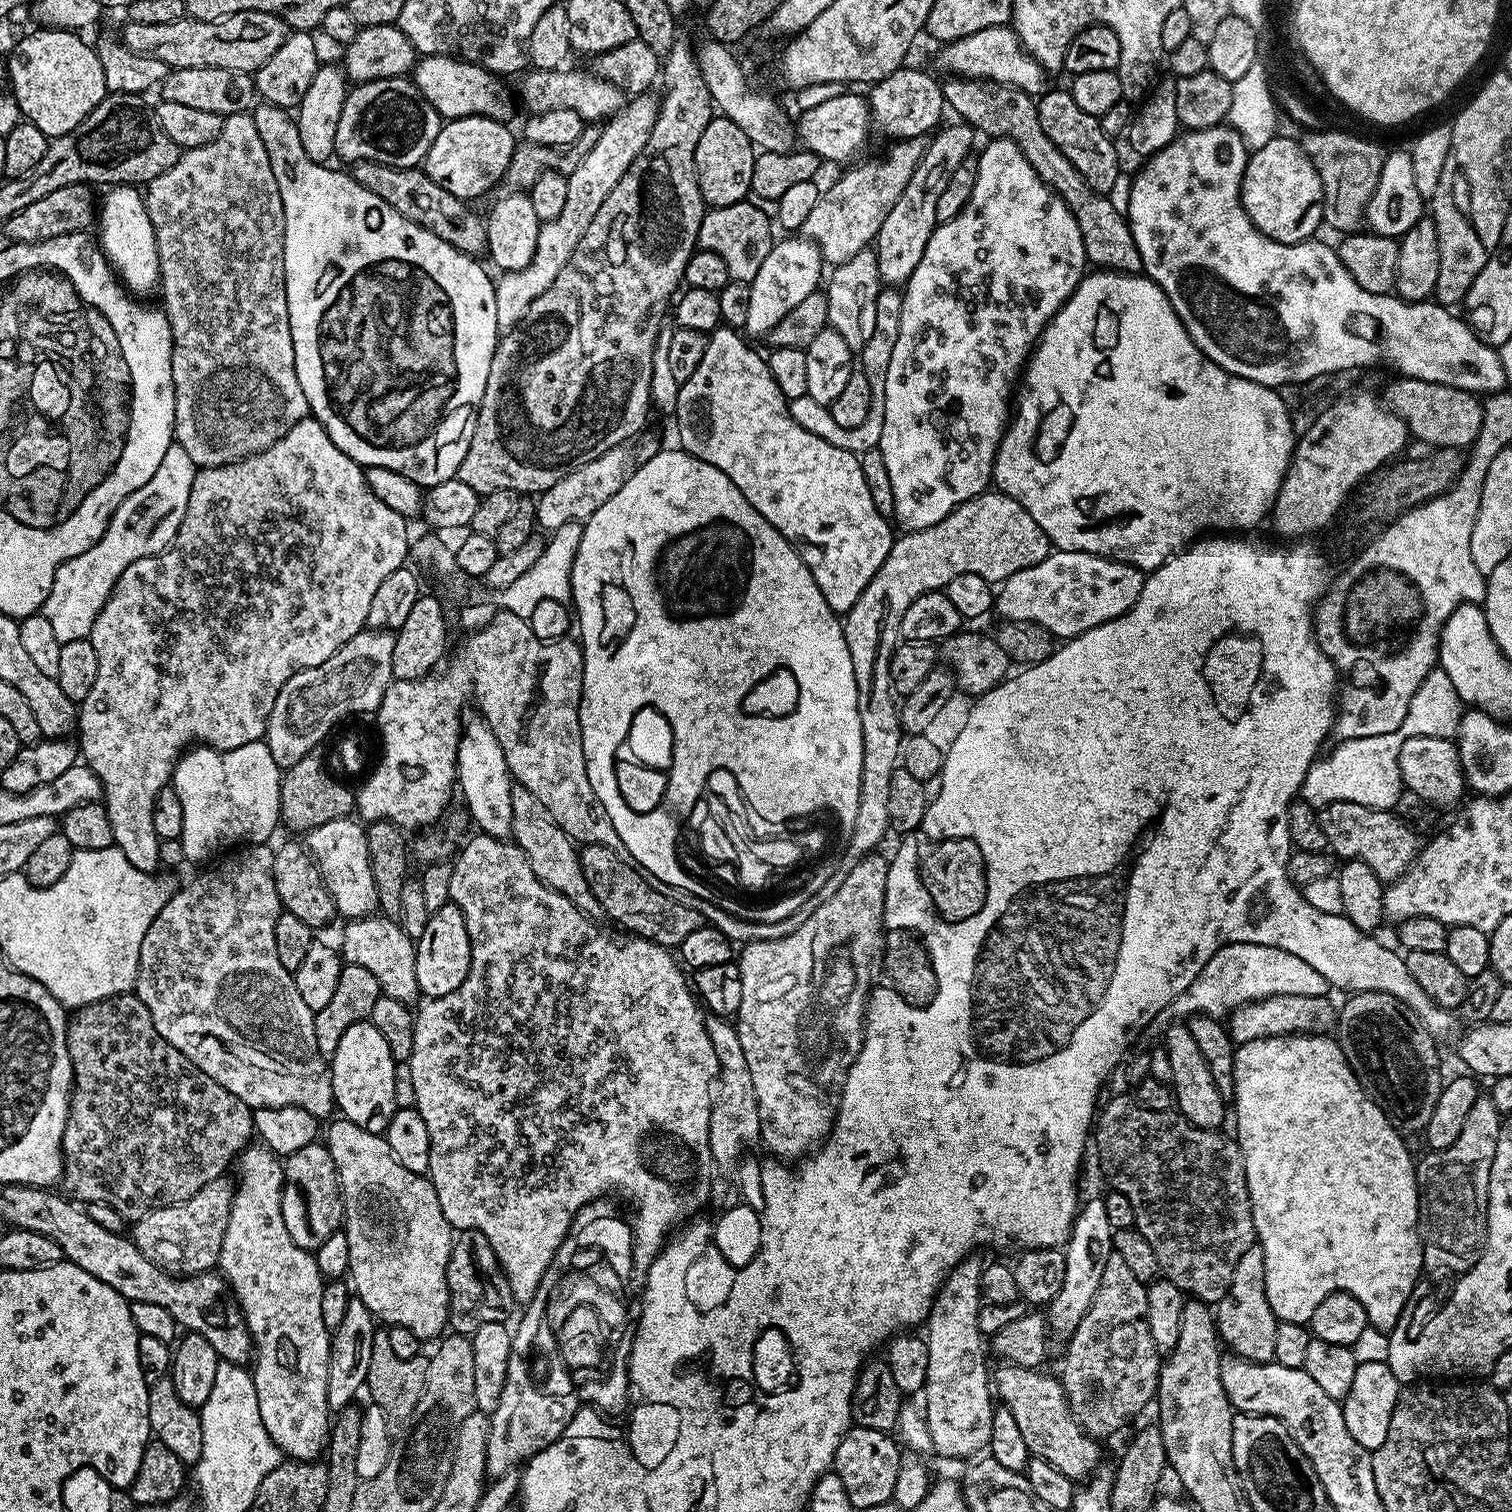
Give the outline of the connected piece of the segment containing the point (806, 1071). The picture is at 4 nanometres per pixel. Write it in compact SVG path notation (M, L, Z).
M869 854L861 858L854 870L846 874L846 880L829 901L819 905L810 918L794 934L786 934L776 941L754 940L743 945L744 953L739 953L738 963L742 974L742 1006L736 1011L734 1023L738 1042L742 1042L742 1054L746 1054L746 1066L750 1066L750 1078L754 1081L756 1110L761 1116L760 1140L769 1148L773 1157L784 1162L796 1162L807 1157L821 1142L827 1140L832 1125L836 1123L840 1107L840 1095L846 1082L850 1066L858 1058L864 1045L866 1031L866 1009L872 988L872 971L884 956L886 949L886 929L884 926L884 903L886 902L886 874L889 857Z

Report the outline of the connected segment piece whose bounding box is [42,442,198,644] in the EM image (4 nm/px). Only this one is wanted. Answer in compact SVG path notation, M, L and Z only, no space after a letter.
M172 443L158 470L154 470L154 478L124 499L108 521L108 529L100 541L58 566L42 614L61 644L89 639L94 622L122 570L126 570L130 562L138 562L138 558L157 556L171 544L178 534L178 526L182 526L182 518L186 518L186 502L190 502L190 486L194 486L197 471L190 454L186 454L180 444Z

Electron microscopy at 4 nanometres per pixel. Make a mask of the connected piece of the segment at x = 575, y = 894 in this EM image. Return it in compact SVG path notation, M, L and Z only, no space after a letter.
M519 786L513 787L512 801L514 802L514 822L511 837L516 847L526 854L534 874L548 888L570 898L570 902L574 902L574 906L578 906L587 916L595 917L601 911L600 903L594 898L586 874L582 874L580 854L572 837L567 836L557 826L552 815L545 810L542 802L538 802L538 798L534 798L530 790Z

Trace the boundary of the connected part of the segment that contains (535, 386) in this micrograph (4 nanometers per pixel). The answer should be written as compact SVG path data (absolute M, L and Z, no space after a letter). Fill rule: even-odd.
M677 38L670 46L668 55L663 57L662 72L664 96L662 95L660 100L660 117L656 119L650 130L650 138L646 142L646 146L642 146L638 158L630 166L630 170L626 170L626 174L622 174L618 186L614 186L614 190L610 190L606 202L602 202L598 214L594 214L594 222L590 222L586 234L582 234L582 242L578 242L574 254L570 254L570 262L566 262L566 266L562 266L562 274L558 274L558 278L554 278L550 290L546 290L546 294L534 298L534 302L530 302L530 308L526 310L522 319L510 331L499 337L496 352L492 355L490 362L490 374L486 378L486 390L482 394L482 402L476 415L474 434L470 438L466 458L462 458L462 466L458 466L455 474L455 479L466 482L466 486L470 486L481 496L490 494L494 490L514 490L521 494L542 493L550 486L554 486L554 482L558 482L558 478L566 478L566 474L573 468L606 454L606 450L627 445L628 439L631 441L645 431L647 424L644 423L648 420L648 412L650 413L652 402L650 382L652 381L652 359L658 343L656 331L660 328L656 319L663 314L664 303L668 299L671 301L677 295L684 279L687 262L698 248L700 227L706 205L696 177L696 147L698 146L698 138L702 138L706 126L714 118L712 95L708 92L706 82L702 78L702 70L698 66L696 53L691 43L688 45L684 38ZM520 408L548 408L548 465L545 468L535 460L536 428L534 425L520 420L524 416L524 412Z

